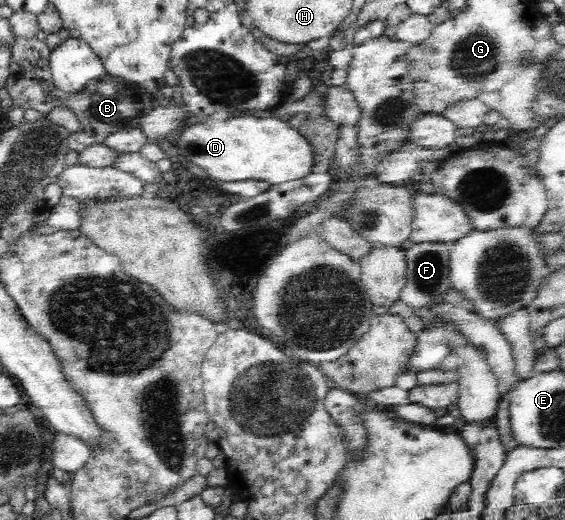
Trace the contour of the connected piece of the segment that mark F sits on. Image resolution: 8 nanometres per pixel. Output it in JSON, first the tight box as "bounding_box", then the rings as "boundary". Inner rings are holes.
{"bounding_box":[400,242,453,308],"boundary":[[[421,242],[405,249],[406,273],[405,284],[400,300],[411,308],[426,307],[428,304],[445,302],[443,294],[452,289],[449,278],[449,253],[453,242]]]}

